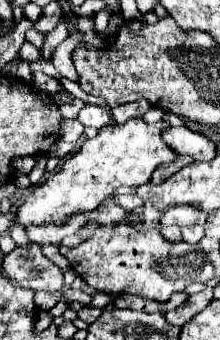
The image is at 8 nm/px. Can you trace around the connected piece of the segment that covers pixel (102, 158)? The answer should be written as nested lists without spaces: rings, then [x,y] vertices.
[[[132,118],[126,124],[110,124],[100,128],[98,136],[86,140],[82,144],[82,148],[68,160],[64,162],[62,170],[58,174],[52,174],[44,184],[34,186],[34,192],[26,198],[26,202],[18,208],[18,222],[22,222],[24,226],[28,224],[46,224],[46,222],[54,222],[54,224],[64,224],[68,220],[68,216],[72,214],[80,214],[80,212],[90,212],[94,208],[100,206],[100,202],[104,202],[108,196],[112,196],[112,192],[120,186],[140,186],[150,182],[152,172],[166,162],[172,162],[178,154],[174,154],[174,150],[162,140],[162,132],[170,128],[168,122],[160,120],[154,124],[144,122],[144,118]]]

